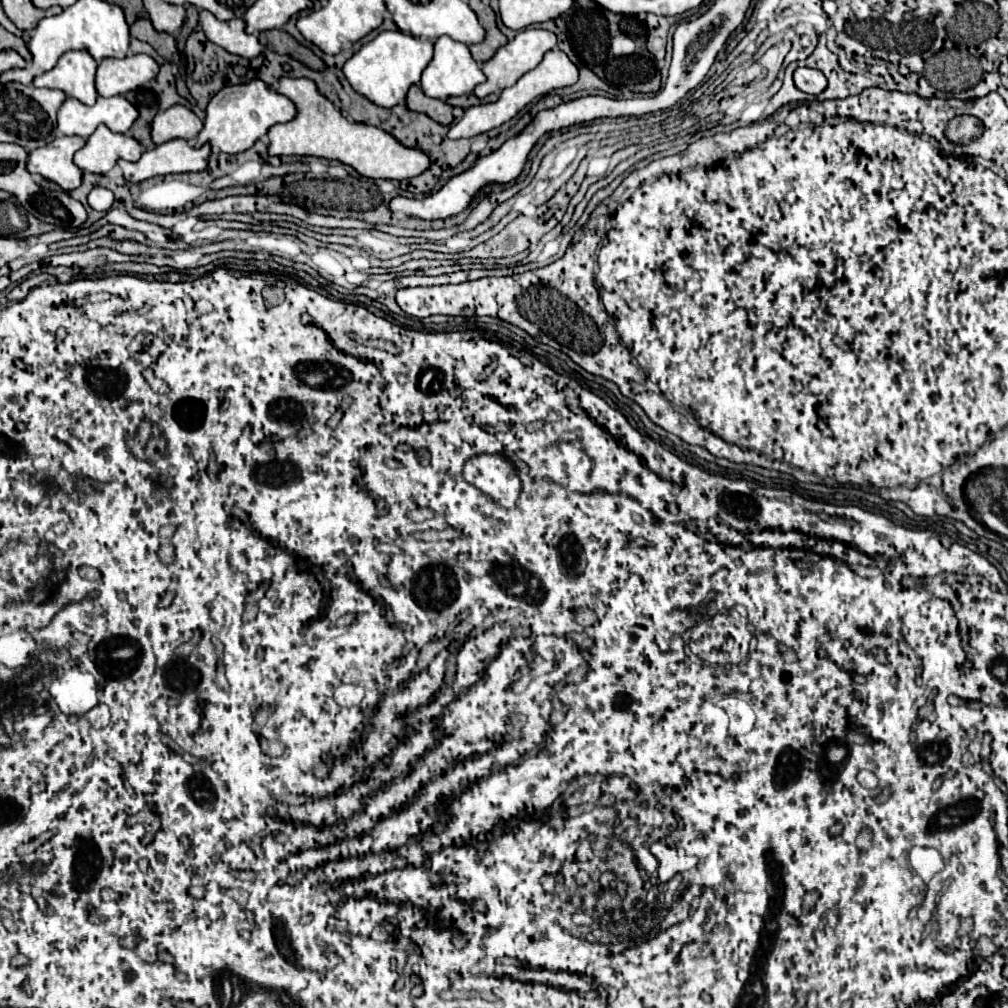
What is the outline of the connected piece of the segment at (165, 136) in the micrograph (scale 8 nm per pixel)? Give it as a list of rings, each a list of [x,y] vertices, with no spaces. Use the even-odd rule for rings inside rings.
[[[172,106],[164,112],[158,112],[152,122],[152,140],[154,144],[164,144],[168,140],[192,140],[202,130],[202,120],[188,110],[186,106]]]

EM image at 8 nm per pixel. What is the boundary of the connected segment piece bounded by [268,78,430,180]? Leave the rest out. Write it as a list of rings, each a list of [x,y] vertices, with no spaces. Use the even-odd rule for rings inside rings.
[[[282,78],[278,92],[288,96],[296,104],[298,114],[294,120],[276,124],[268,130],[268,152],[272,156],[320,156],[328,160],[340,160],[352,166],[358,174],[372,179],[410,180],[428,170],[430,158],[426,156],[426,152],[422,152],[420,148],[402,146],[392,134],[376,126],[348,122],[342,112],[318,92],[314,80]]]

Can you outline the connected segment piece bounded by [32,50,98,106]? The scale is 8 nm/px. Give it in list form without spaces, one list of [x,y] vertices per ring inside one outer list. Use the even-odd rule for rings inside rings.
[[[72,50],[62,54],[58,64],[38,76],[32,84],[38,88],[58,88],[66,96],[78,98],[82,104],[92,106],[98,96],[94,88],[96,66],[96,60],[88,52]]]

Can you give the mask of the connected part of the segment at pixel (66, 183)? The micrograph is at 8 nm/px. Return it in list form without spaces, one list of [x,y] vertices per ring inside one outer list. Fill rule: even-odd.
[[[62,136],[42,148],[36,148],[30,152],[28,172],[56,182],[66,192],[76,190],[82,184],[82,170],[72,162],[72,156],[84,146],[84,142],[86,140],[80,136]]]

